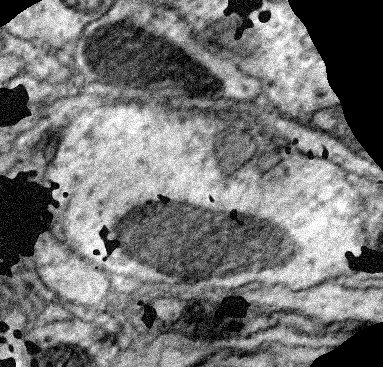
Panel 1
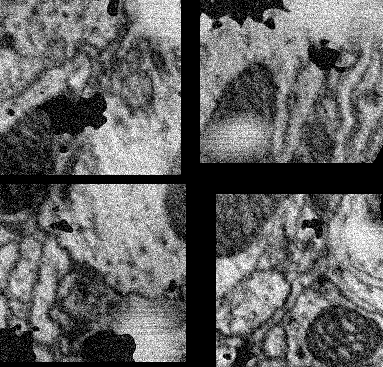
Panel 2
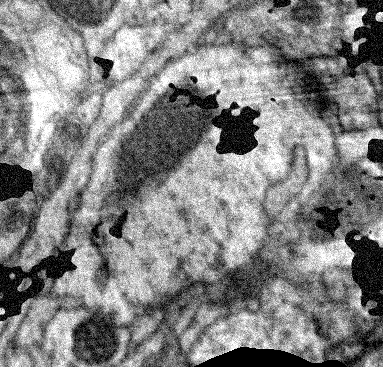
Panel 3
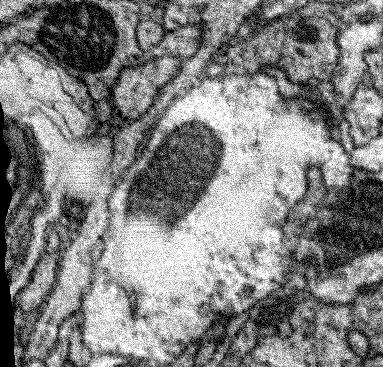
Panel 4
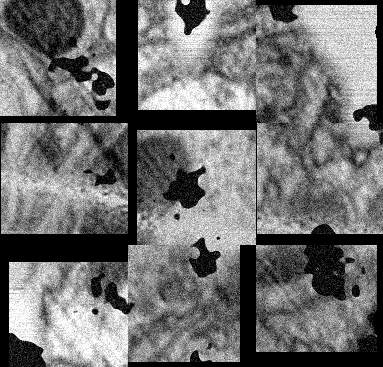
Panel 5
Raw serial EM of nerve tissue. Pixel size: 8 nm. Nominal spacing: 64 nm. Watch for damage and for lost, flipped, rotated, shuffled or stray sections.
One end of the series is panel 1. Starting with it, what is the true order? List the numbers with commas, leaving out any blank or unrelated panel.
1, 2, 5, 4, 3

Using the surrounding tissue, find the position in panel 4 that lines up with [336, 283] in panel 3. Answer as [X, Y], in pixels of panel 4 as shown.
[365, 299]

